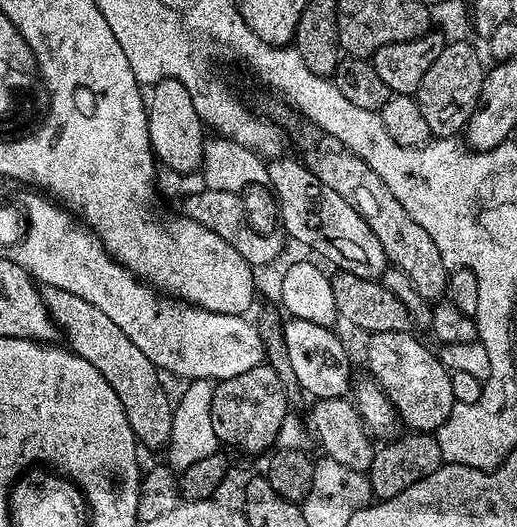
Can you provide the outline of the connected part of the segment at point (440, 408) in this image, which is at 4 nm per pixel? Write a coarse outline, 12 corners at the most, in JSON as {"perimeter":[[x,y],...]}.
{"perimeter":[[413,332],[365,338],[369,376],[407,430],[433,434],[451,371]]}

